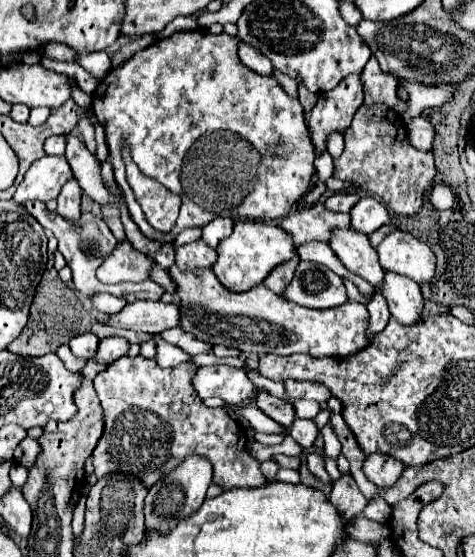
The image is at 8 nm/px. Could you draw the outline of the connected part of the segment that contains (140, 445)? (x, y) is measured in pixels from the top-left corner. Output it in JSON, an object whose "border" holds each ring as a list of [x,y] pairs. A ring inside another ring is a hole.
{"border":[[[123,355],[113,361],[105,371],[101,371],[95,379],[95,389],[103,407],[103,421],[105,431],[93,451],[93,467],[97,479],[105,477],[107,473],[127,473],[139,479],[147,489],[151,489],[157,481],[161,481],[167,473],[171,473],[179,463],[183,463],[189,455],[199,455],[211,461],[213,465],[213,483],[221,485],[223,489],[233,489],[233,485],[247,485],[259,487],[267,479],[259,471],[259,461],[253,459],[247,451],[247,437],[241,425],[225,411],[225,409],[211,409],[203,405],[197,397],[193,387],[193,375],[197,373],[193,363],[183,363],[171,369],[161,369],[155,359],[145,359],[141,355],[129,357]]]}

